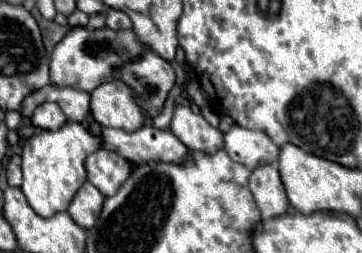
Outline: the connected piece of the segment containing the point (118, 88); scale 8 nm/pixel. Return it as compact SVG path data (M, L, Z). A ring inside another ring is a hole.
M110 81L92 91L90 109L102 127L136 131L146 125L146 111L138 105L134 91L122 81Z

